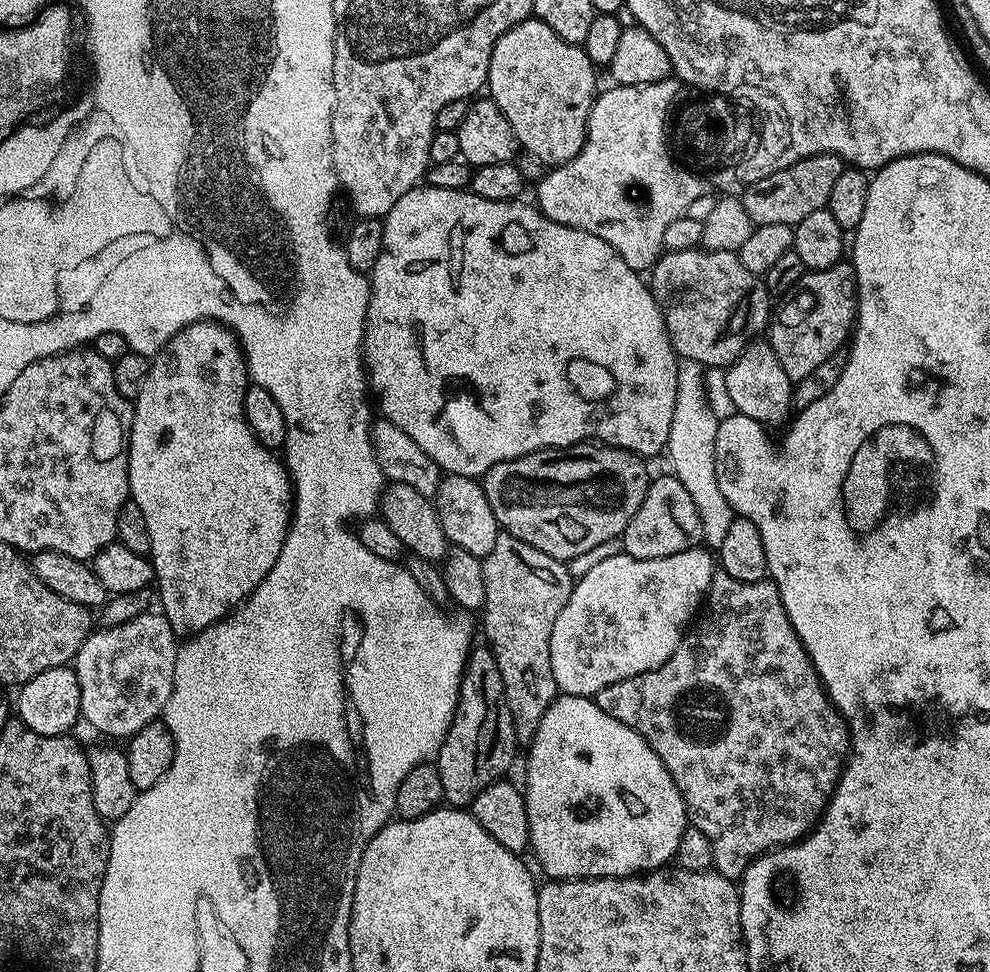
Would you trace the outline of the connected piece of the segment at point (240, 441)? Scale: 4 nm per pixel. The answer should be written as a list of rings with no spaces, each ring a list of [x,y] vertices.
[[[199,320],[196,324],[187,324],[165,348],[151,357],[146,383],[142,386],[142,394],[134,402],[132,410],[132,433],[128,435],[128,491],[130,498],[138,502],[142,515],[146,518],[146,526],[150,529],[150,546],[152,551],[152,571],[155,587],[160,587],[158,604],[162,614],[170,622],[177,637],[184,638],[206,630],[225,616],[236,611],[270,574],[274,562],[278,562],[278,554],[282,554],[282,546],[286,542],[288,523],[292,521],[292,481],[288,479],[288,470],[283,459],[273,449],[262,446],[258,438],[250,430],[244,417],[244,392],[250,383],[248,366],[244,362],[244,354],[240,351],[240,342],[230,328],[210,320]]]

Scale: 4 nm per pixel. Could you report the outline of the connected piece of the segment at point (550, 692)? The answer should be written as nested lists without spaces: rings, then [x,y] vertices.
[[[507,534],[498,537],[494,542],[494,550],[490,550],[490,554],[482,557],[482,563],[486,582],[486,598],[482,609],[486,638],[484,640],[491,649],[502,676],[505,700],[513,718],[517,741],[527,746],[531,744],[538,730],[542,714],[546,714],[546,710],[558,695],[554,670],[550,666],[550,634],[554,630],[554,622],[562,606],[566,606],[570,598],[574,578],[568,572],[565,561],[550,558],[550,554],[542,554],[542,550],[534,550],[534,546],[522,542],[522,538],[514,538]]]

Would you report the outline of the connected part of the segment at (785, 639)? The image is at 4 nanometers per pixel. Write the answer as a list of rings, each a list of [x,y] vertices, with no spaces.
[[[722,570],[713,571],[708,594],[702,605],[702,615],[685,631],[674,654],[670,654],[670,658],[666,658],[662,666],[646,674],[638,674],[634,678],[614,682],[614,686],[606,686],[596,693],[594,699],[598,706],[602,706],[602,710],[606,710],[606,714],[618,718],[618,722],[626,722],[626,726],[642,734],[650,750],[654,750],[654,754],[662,758],[662,764],[666,766],[666,770],[670,770],[670,776],[674,778],[686,802],[689,825],[702,830],[702,834],[710,838],[710,848],[714,850],[712,868],[733,882],[739,881],[744,871],[759,856],[771,852],[774,848],[803,840],[815,828],[817,820],[824,813],[828,799],[832,796],[832,791],[836,789],[836,783],[840,781],[840,771],[843,770],[844,761],[850,751],[848,721],[840,717],[839,710],[824,693],[824,683],[814,670],[812,659],[806,654],[794,626],[790,626],[790,618],[786,618],[778,586],[768,578],[758,582],[738,582],[738,578],[730,578],[730,574]]]

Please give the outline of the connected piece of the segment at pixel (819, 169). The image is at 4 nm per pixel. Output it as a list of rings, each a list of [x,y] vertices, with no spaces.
[[[830,154],[811,156],[794,162],[794,166],[786,170],[778,170],[766,178],[758,178],[758,182],[743,185],[739,193],[740,201],[746,214],[750,214],[753,225],[790,224],[795,226],[798,222],[802,222],[802,218],[814,214],[814,210],[827,208],[830,190],[834,187],[837,178],[843,174],[845,167],[843,160]]]

